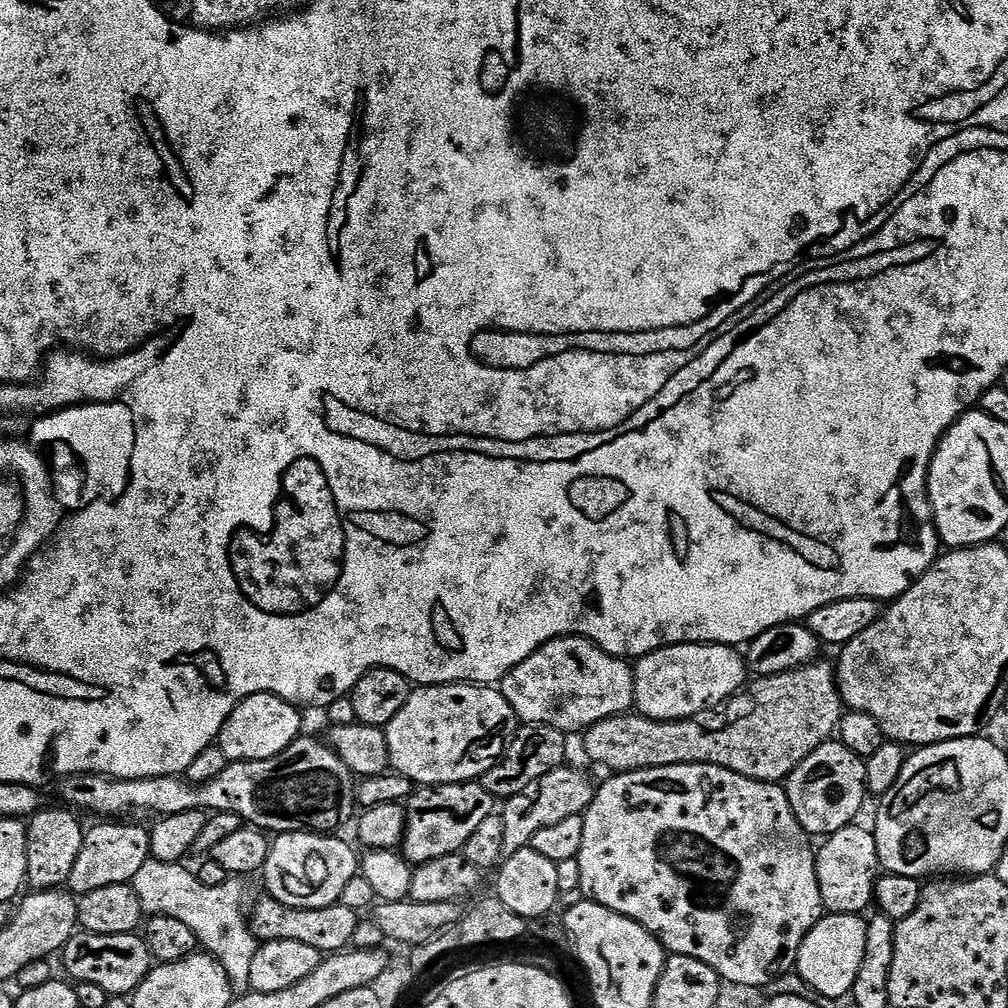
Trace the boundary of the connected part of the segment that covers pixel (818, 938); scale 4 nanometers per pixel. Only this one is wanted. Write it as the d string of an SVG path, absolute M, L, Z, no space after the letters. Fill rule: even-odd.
M838 912L821 916L810 934L806 934L798 950L795 975L800 975L817 992L817 997L825 996L828 1002L851 993L854 978L858 976L858 969L862 966L862 958L866 956L867 929L868 920L860 914Z

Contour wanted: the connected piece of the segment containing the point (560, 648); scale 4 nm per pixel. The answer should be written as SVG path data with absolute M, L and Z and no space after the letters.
M575 634L558 636L555 640L545 642L537 652L530 654L530 658L511 668L504 675L504 679L499 681L498 687L521 721L530 724L553 724L565 734L572 734L575 728L587 730L599 720L627 713L636 698L633 665L627 659L614 656L605 648L600 648L588 637Z

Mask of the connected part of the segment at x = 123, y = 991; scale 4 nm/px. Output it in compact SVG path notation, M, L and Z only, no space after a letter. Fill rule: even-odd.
M78 930L66 942L62 949L64 968L73 976L73 981L81 980L84 984L93 984L96 988L108 992L109 997L128 996L136 991L136 987L148 977L154 967L152 951L143 935L136 932L126 934L94 934Z

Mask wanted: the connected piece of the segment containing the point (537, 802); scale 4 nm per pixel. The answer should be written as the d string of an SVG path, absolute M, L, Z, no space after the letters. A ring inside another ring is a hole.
M561 766L542 774L503 801L502 815L505 829L502 838L502 857L518 854L523 848L529 847L534 834L538 834L538 830L542 830L543 827L587 812L593 798L596 797L597 785L592 784L591 778L586 773L568 767Z

